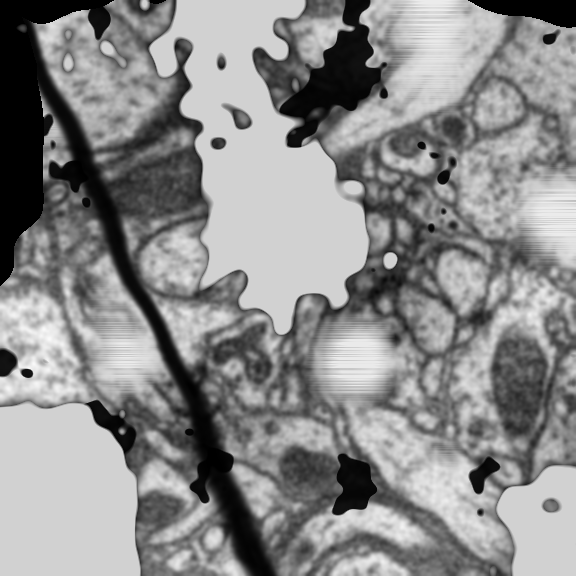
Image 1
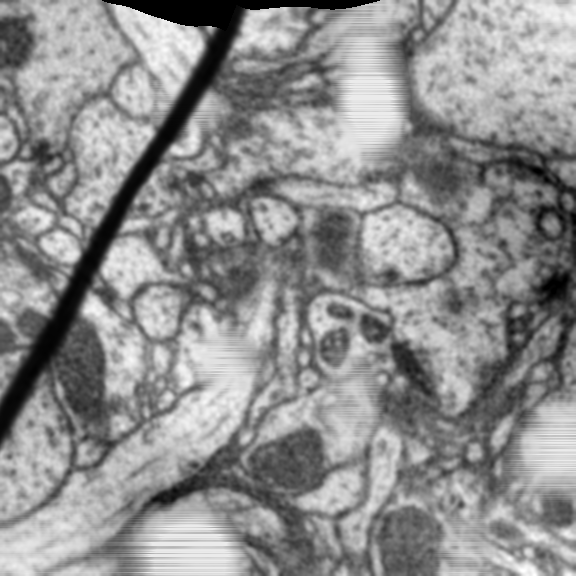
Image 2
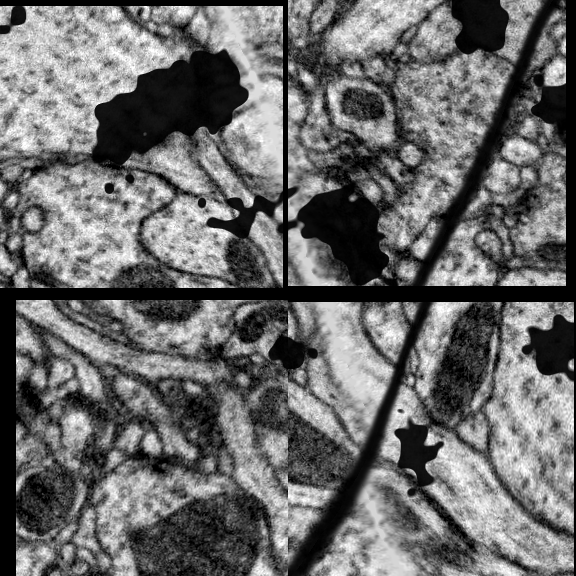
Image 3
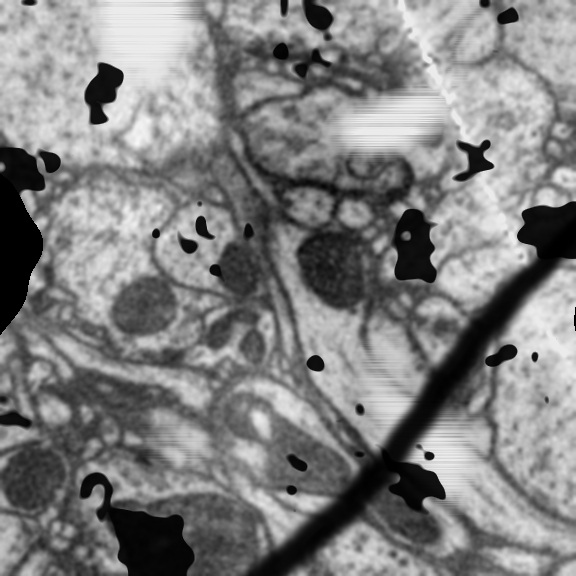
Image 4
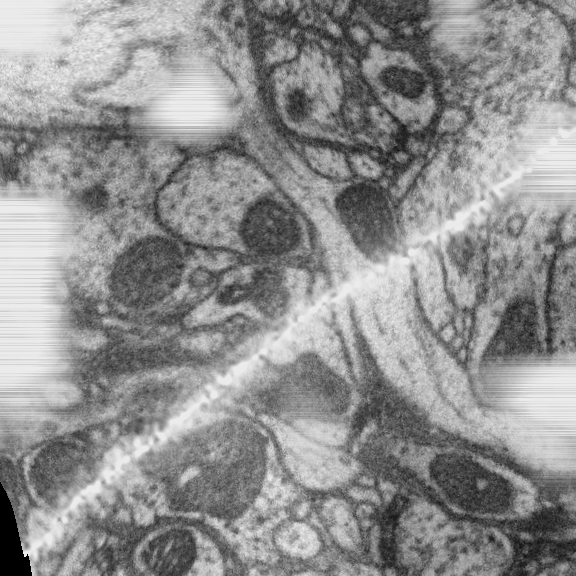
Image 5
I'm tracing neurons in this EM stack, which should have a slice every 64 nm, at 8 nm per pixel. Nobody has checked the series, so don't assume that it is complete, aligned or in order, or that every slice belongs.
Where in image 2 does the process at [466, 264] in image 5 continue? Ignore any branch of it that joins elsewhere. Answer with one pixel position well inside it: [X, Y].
[156, 315]

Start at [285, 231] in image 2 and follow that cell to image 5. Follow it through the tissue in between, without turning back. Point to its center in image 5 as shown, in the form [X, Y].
[330, 162]

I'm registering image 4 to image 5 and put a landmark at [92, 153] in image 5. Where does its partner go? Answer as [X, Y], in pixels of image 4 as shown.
[112, 198]

